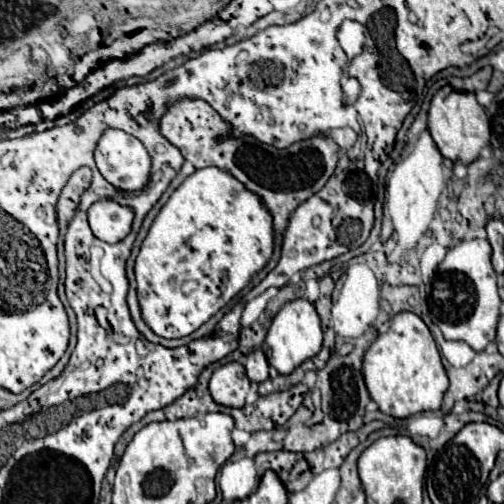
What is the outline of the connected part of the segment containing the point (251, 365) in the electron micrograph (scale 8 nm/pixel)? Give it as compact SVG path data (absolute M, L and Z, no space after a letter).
M258 349L258 351L252 351L246 359L246 375L250 381L254 383L262 383L268 379L268 361L266 361L266 355Z

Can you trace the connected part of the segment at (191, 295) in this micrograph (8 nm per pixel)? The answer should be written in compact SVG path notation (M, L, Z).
M218 167L194 171L158 211L134 263L144 323L164 339L194 333L266 267L272 251L272 215L262 199Z

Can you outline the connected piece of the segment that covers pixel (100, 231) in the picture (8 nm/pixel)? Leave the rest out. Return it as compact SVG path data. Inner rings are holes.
M98 201L90 207L88 219L92 233L98 239L106 243L116 243L130 233L134 213L130 207L122 207L114 201Z

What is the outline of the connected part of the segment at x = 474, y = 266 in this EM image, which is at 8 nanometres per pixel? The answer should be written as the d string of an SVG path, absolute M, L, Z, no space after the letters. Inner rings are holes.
M486 239L462 241L448 249L446 259L438 265L428 295L428 311L432 323L450 341L464 341L474 351L484 351L496 339L500 319L500 295L496 287L496 271L490 263L492 247Z

